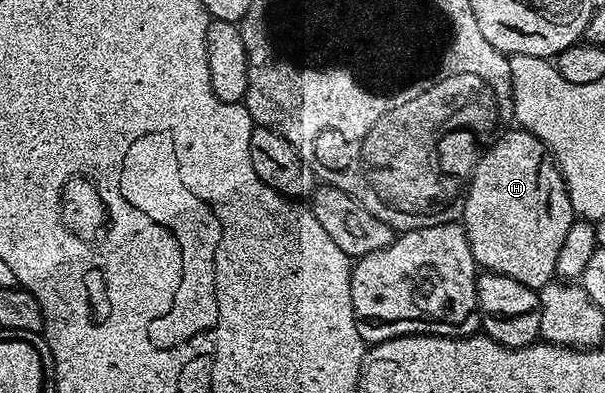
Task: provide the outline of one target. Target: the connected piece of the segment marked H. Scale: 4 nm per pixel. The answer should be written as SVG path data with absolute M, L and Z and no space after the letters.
M520 127L510 128L501 134L481 154L475 171L469 179L465 195L463 224L471 247L471 255L482 270L502 273L527 287L540 291L545 284L554 280L556 259L562 250L563 239L567 237L575 214L571 207L569 193L560 167L553 160L541 140Z

